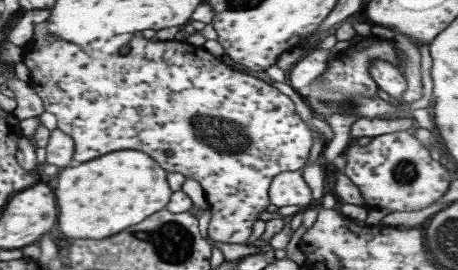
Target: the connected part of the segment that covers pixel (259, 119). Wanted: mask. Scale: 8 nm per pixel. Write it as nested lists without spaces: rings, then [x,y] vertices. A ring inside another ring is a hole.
[[[45,20],[32,27],[32,38],[24,46],[23,65],[30,71],[30,77],[27,83],[32,90],[41,98],[44,111],[53,113],[56,117],[56,128],[68,135],[74,144],[72,160],[74,163],[83,163],[89,159],[95,159],[99,155],[109,154],[111,151],[133,150],[141,151],[161,167],[166,173],[180,173],[185,179],[197,181],[205,194],[207,209],[211,213],[209,223],[207,224],[207,236],[211,241],[221,241],[221,243],[239,243],[247,241],[251,235],[251,226],[258,219],[259,213],[265,211],[268,200],[268,187],[275,175],[285,171],[300,170],[309,157],[309,150],[313,147],[313,135],[307,128],[299,115],[293,108],[293,102],[289,96],[280,93],[277,88],[270,86],[266,82],[238,72],[230,66],[223,64],[213,55],[205,51],[202,46],[193,46],[184,40],[167,41],[147,41],[137,35],[117,35],[107,41],[101,41],[101,38],[93,40],[91,43],[79,46],[59,38],[54,38],[48,32],[49,22]],[[127,45],[128,53],[119,54],[119,47]]]

